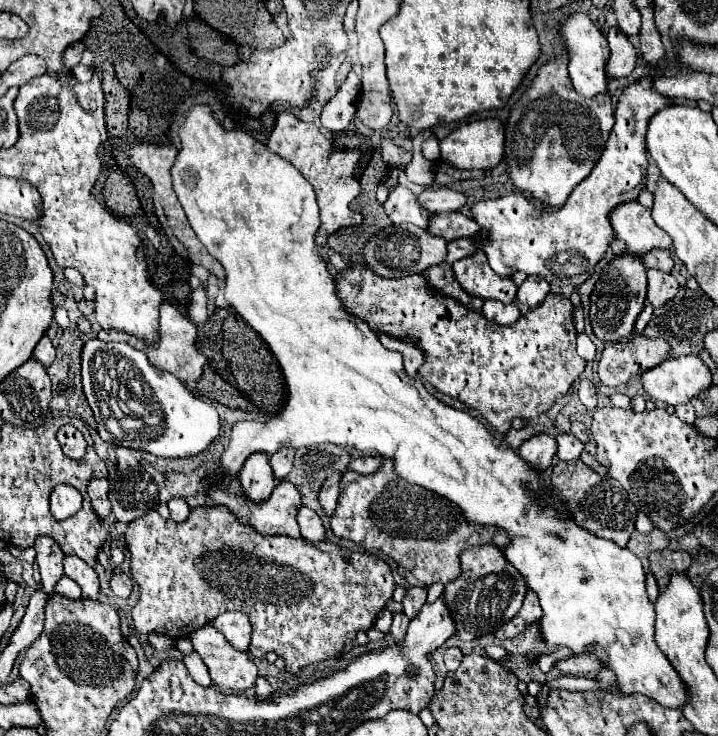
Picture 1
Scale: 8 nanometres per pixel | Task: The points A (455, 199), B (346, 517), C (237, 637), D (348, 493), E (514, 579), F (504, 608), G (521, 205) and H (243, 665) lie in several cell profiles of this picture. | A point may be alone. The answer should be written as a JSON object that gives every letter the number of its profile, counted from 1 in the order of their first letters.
{"A":1,"B":2,"C":3,"D":2,"E":4,"F":4,"G":5,"H":6}

